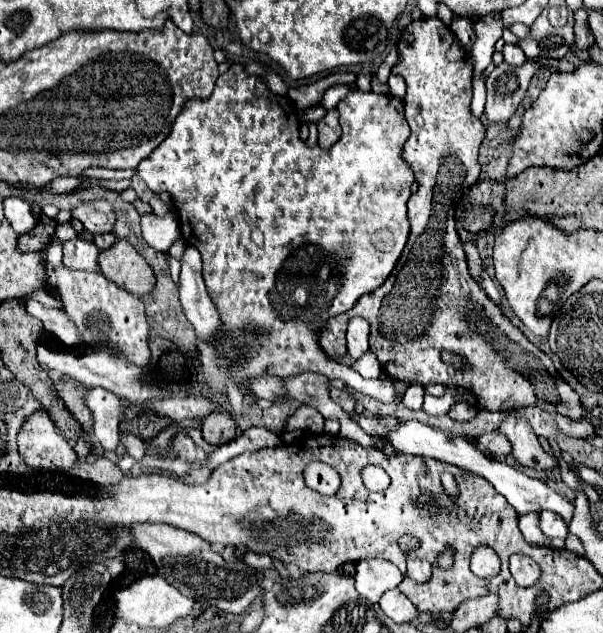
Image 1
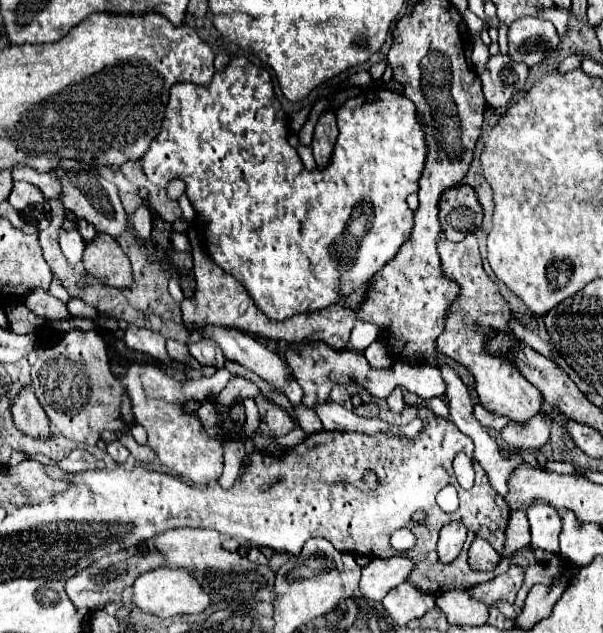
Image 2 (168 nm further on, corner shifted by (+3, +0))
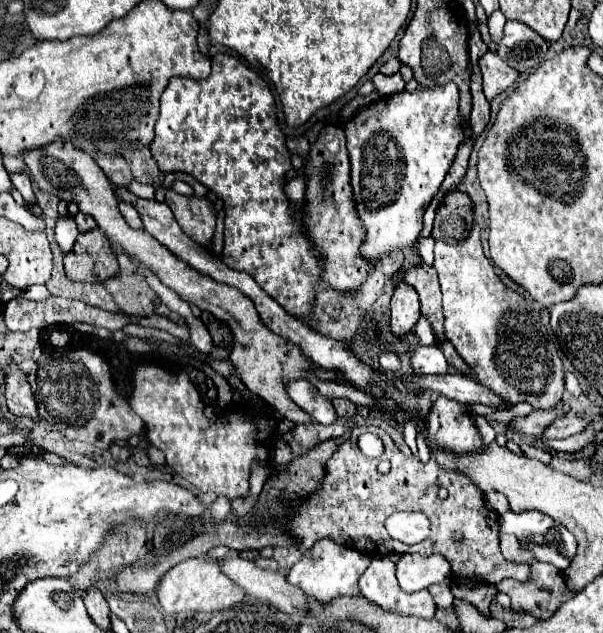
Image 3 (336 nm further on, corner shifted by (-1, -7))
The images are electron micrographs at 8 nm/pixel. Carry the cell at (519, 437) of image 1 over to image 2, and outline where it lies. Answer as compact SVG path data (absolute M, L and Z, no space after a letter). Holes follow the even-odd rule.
M470 233L460 243L440 239L438 251L442 257L446 275L452 281L460 283L460 295L454 301L454 305L450 307L450 313L446 317L446 329L436 341L436 351L458 361L474 375L480 403L490 413L500 413L500 417L510 417L512 423L526 425L534 415L540 413L542 395L534 385L530 385L520 375L520 371L508 359L498 359L484 351L484 343L488 341L492 331L502 329L502 331L510 333L510 329L506 325L506 321L510 319L510 307L508 307L508 301L500 295L498 285L482 269L482 259L480 259L480 251L478 251L474 233Z

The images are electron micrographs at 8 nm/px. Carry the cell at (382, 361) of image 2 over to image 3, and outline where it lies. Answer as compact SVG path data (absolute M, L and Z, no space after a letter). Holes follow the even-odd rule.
M382 352L382 354L380 354L380 366L382 366L384 370L398 372L400 366L402 366L402 362L400 362L398 354L394 354L394 352Z

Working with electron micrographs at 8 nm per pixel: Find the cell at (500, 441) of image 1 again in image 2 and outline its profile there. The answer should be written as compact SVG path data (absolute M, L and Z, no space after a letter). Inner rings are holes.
M536 415L524 427L520 427L516 423L508 423L500 431L500 437L508 445L508 449L512 449L512 451L540 449L548 441L550 429L548 429L548 423L540 415Z

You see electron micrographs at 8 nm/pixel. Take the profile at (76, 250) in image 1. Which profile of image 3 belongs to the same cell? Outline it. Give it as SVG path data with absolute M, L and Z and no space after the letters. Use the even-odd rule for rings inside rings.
M58 216L58 220L56 220L56 230L54 230L54 232L56 232L56 242L58 242L58 246L62 248L64 254L68 254L68 252L72 250L72 244L74 244L76 236L78 236L78 228L76 228L74 218L70 218L70 216L66 216L66 218Z

